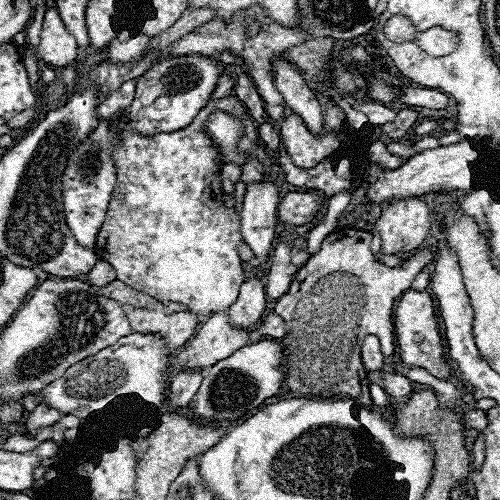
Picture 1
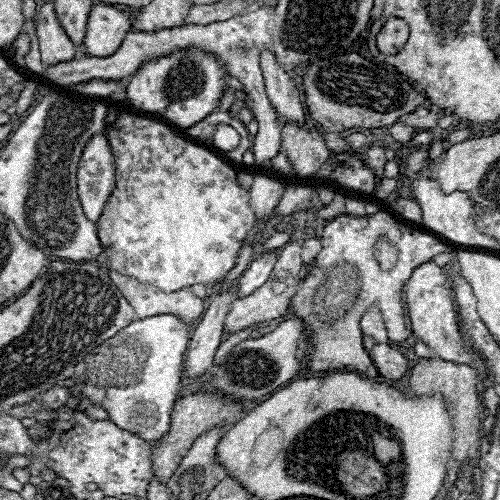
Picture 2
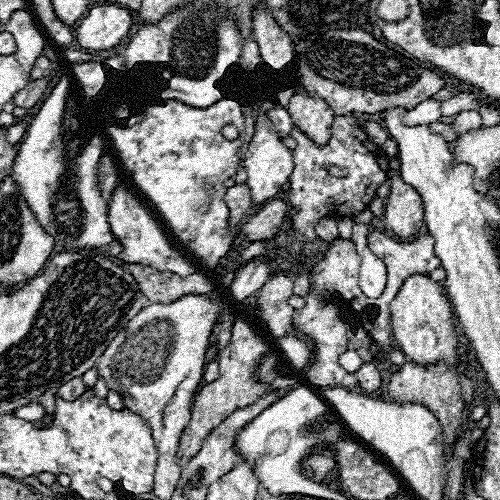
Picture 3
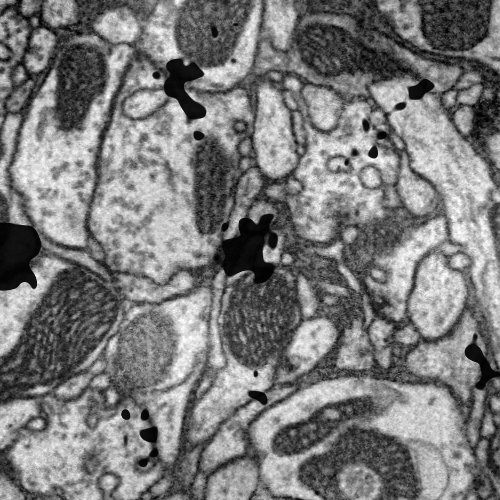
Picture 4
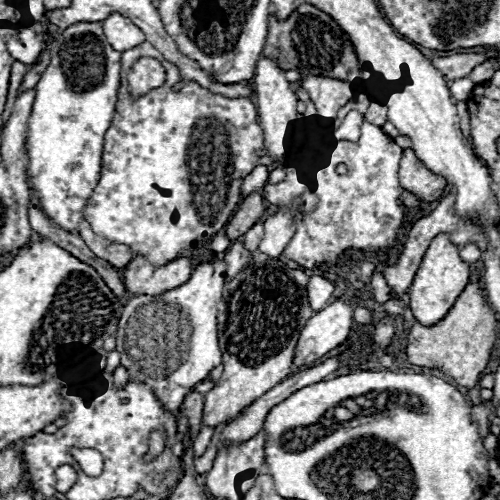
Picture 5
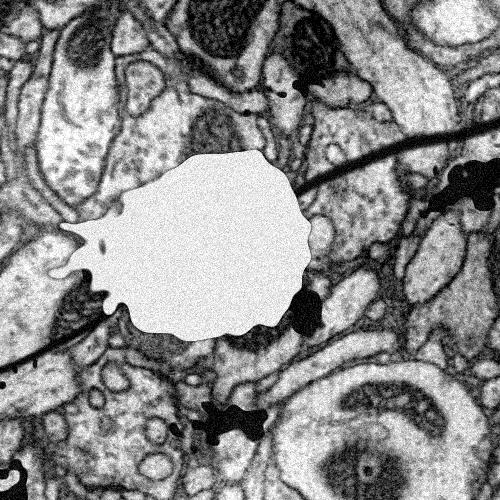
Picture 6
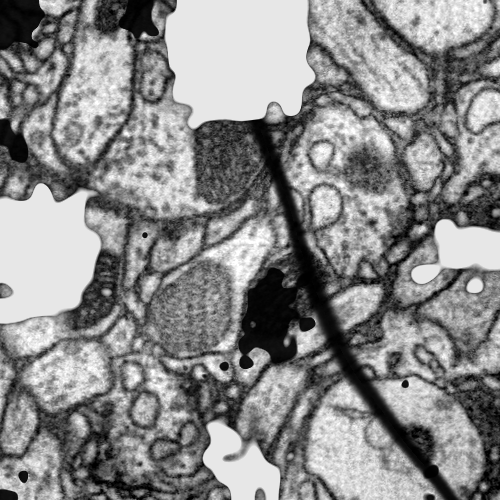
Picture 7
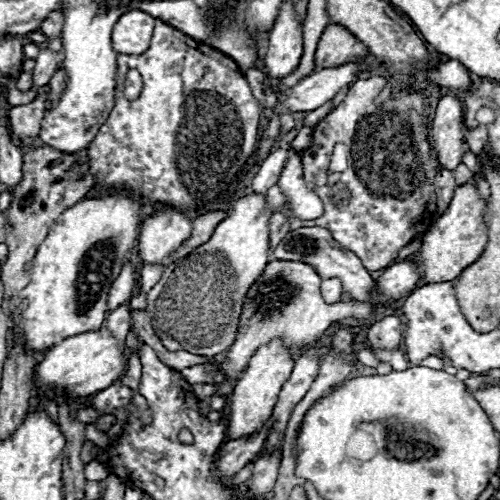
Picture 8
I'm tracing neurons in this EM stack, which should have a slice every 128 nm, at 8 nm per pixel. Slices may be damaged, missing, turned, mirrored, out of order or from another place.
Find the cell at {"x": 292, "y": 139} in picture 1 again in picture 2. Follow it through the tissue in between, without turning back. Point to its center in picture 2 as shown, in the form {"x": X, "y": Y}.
{"x": 305, "y": 148}

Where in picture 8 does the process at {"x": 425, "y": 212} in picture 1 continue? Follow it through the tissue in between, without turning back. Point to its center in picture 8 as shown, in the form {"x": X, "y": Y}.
{"x": 445, "y": 135}

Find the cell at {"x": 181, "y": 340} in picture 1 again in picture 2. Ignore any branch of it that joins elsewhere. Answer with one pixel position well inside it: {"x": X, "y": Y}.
{"x": 149, "y": 302}

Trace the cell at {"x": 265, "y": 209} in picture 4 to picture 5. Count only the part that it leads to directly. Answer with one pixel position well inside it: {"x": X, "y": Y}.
{"x": 252, "y": 211}

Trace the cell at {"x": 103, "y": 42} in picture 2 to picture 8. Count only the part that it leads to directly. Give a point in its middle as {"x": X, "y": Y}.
{"x": 133, "y": 32}

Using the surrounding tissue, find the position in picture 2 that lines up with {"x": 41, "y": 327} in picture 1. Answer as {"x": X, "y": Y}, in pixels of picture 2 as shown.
{"x": 44, "y": 320}

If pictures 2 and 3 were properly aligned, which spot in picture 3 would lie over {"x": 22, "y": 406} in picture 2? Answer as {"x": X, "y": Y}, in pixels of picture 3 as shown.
{"x": 29, "y": 403}

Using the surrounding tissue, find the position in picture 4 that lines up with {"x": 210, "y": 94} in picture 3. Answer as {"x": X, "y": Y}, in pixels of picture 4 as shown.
{"x": 218, "y": 88}

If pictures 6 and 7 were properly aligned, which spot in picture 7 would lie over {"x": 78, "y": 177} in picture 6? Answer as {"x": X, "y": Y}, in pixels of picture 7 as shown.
{"x": 86, "y": 164}

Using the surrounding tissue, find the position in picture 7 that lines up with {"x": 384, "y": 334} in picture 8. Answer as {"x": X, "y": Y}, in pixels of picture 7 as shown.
{"x": 363, "y": 346}

